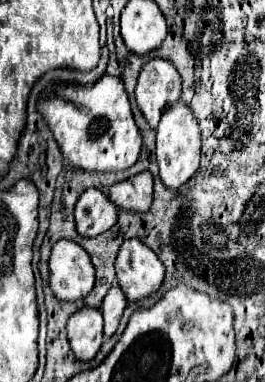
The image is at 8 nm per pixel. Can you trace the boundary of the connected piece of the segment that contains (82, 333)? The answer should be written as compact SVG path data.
M83 308L69 318L67 340L77 360L89 362L103 344L103 316L101 310Z

